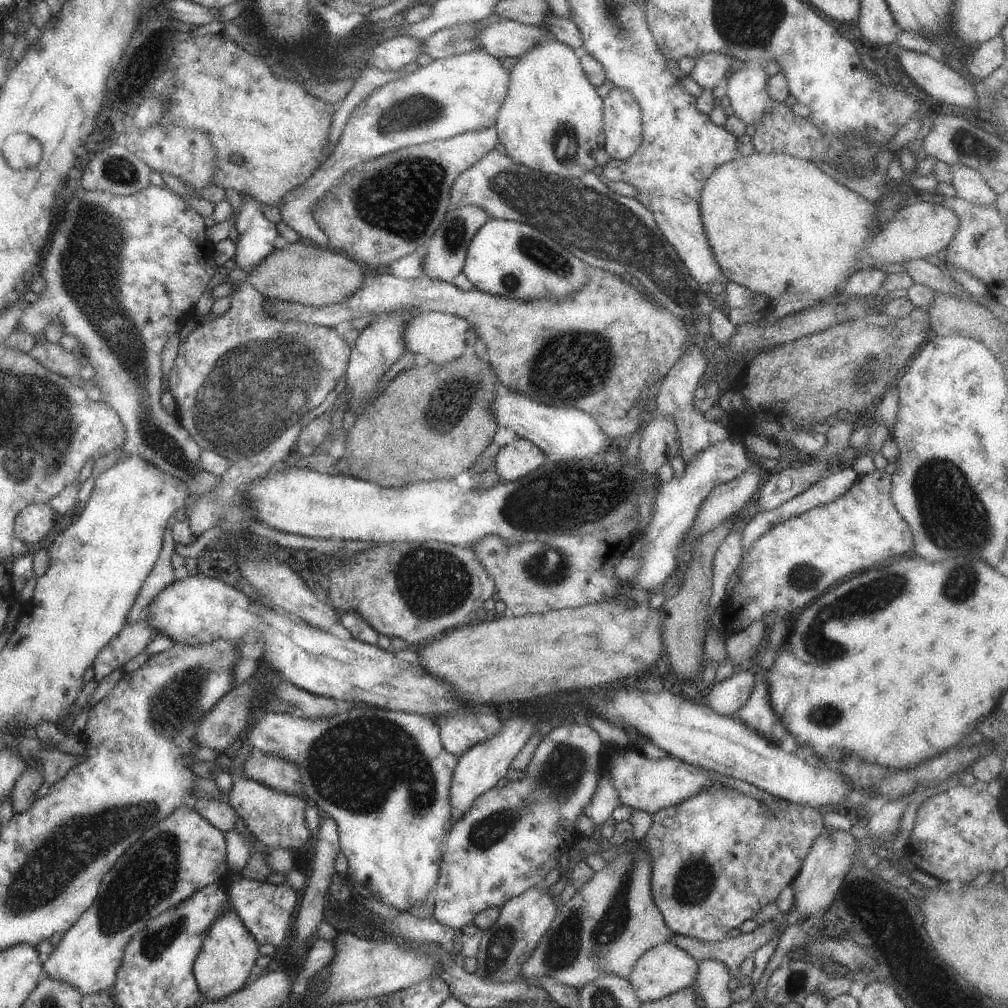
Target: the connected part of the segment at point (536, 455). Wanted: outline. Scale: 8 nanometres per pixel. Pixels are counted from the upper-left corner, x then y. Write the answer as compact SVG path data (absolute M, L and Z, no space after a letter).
M516 437L495 453L493 468L501 481L513 482L527 476L546 460L543 452L534 444Z

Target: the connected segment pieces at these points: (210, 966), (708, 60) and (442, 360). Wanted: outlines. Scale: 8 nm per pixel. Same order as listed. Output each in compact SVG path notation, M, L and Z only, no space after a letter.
M233 909L227 910L219 918L215 918L211 928L207 928L207 932L203 936L201 950L192 964L197 990L209 1002L223 1000L225 996L231 996L233 992L239 991L245 985L251 967L256 962L258 947Z
M705 52L699 58L695 58L687 78L702 89L712 89L720 80L725 79L736 65L736 61L725 54Z
M437 311L419 312L407 320L403 325L403 346L405 350L415 355L421 355L425 360L433 364L447 364L455 358L463 355L467 346L477 342L479 336L473 332L473 328L467 324L463 317L451 316Z

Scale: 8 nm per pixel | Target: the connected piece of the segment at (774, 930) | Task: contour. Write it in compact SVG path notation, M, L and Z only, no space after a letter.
M778 912L771 922L761 922L748 934L739 934L735 938L724 937L715 943L703 943L692 937L683 937L675 934L670 937L669 942L679 946L697 963L707 960L718 961L726 969L729 977L738 978L740 975L740 964L743 960L753 956L754 951L771 938L783 932L783 930L780 930L781 926L779 924L784 919L789 924L791 922L790 918L790 912Z

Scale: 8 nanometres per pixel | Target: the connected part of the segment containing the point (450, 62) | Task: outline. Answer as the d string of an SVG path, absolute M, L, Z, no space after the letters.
M483 50L433 59L426 66L415 65L413 72L397 74L391 82L375 88L349 113L331 152L331 160L323 162L321 170L315 170L313 178L307 180L303 188L295 188L277 204L281 220L298 234L298 238L305 238L321 248L327 247L327 237L309 214L309 206L327 190L327 176L339 176L361 160L403 147L492 127L509 84L509 69L503 68L500 60Z

